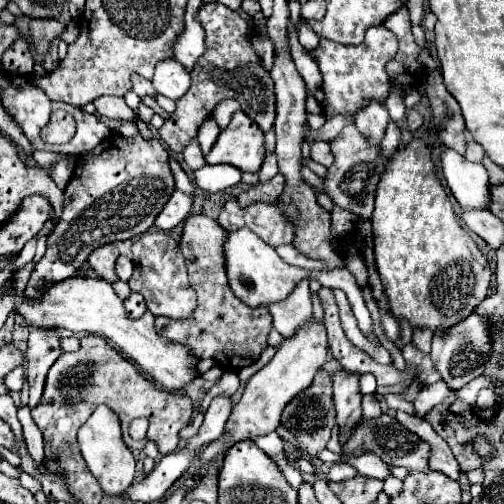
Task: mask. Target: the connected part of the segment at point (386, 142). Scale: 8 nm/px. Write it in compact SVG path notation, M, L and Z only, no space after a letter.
M391 121L391 125L387 127L387 133L385 133L383 141L381 141L381 157L383 157L383 159L389 157L389 155L397 149L399 143L401 143L401 133L399 133L397 125Z

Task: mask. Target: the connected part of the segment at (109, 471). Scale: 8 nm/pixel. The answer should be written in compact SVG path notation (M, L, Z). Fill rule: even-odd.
M99 405L95 413L87 419L83 429L79 429L79 447L81 453L91 469L91 473L97 477L101 489L109 495L121 495L135 477L135 457L127 449L127 445L121 441L121 429L119 429L119 417L105 405Z

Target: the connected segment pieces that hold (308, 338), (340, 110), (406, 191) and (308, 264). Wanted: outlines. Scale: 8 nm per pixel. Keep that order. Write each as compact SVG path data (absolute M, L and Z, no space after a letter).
M317 319L303 325L297 331L297 335L287 337L277 349L275 357L249 379L241 399L233 407L231 417L223 429L223 435L229 437L229 445L235 445L247 439L257 439L261 435L275 431L279 427L279 417L285 405L289 403L289 399L301 393L301 389L309 387L317 369L323 369L327 361L327 351L329 349L327 349L325 325L321 325Z
M377 25L365 33L365 41L361 45L339 45L329 39L321 39L319 45L311 51L311 57L315 59L323 83L321 91L325 93L323 99L323 115L325 119L331 119L335 115L355 115L359 109L369 105L371 101L385 103L389 95L389 75L387 75L387 63L395 57L399 47L399 39L393 31L389 31L385 25Z
M411 139L403 143L403 149L391 157L383 173L385 175L381 175L375 191L375 211L371 215L371 225L375 263L391 303L391 313L395 317L405 317L413 327L427 327L431 331L449 329L449 325L465 319L487 297L491 279L489 263L455 215L449 195L435 175L431 151L423 139Z
M281 245L275 251L289 265L295 265L295 267L301 267L301 269L309 269L309 271L331 271L325 261L309 259L309 257L297 253L297 249L293 249L293 245Z

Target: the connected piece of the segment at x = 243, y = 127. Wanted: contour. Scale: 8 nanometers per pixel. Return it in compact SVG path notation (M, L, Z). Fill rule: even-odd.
M243 111L233 115L227 129L219 133L213 149L205 157L209 165L227 163L241 173L257 173L265 159L265 133Z

